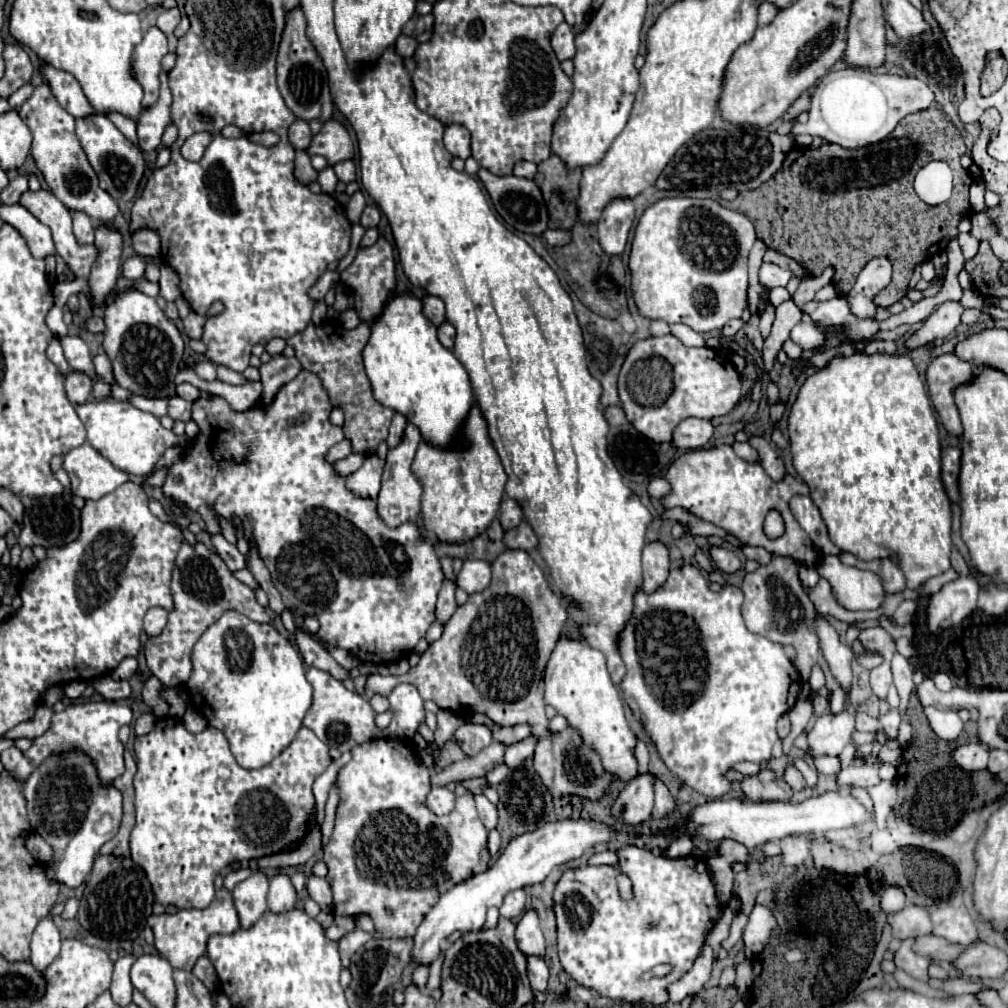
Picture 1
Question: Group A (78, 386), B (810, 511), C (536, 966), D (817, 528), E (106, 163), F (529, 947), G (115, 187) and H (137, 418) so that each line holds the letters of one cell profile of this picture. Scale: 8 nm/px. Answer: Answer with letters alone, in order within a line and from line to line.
A
B D
C
E G
F
H

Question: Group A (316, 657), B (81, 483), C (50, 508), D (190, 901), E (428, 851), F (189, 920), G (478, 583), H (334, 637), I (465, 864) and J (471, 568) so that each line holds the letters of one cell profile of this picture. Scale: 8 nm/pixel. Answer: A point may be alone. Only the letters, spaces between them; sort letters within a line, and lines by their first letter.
A
B
C
D
E I
F
G J
H

